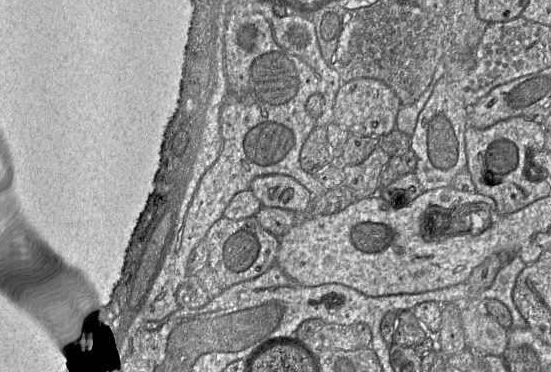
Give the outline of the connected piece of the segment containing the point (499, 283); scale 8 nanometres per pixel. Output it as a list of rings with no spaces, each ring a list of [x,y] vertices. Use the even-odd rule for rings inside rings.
[[[518,255],[510,256],[509,260],[499,269],[491,286],[480,294],[478,300],[495,299],[503,303],[512,317],[511,328],[527,328],[528,324],[522,317],[513,301],[513,289],[520,272],[526,263]]]

